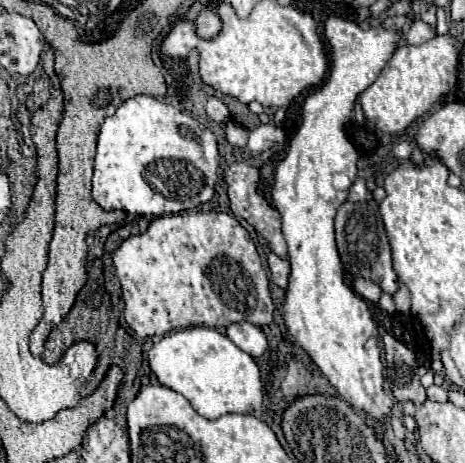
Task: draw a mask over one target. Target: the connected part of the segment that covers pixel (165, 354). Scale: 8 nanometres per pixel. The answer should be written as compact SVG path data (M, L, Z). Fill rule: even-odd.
M195 326L165 334L149 350L149 368L163 386L183 394L193 410L207 420L231 412L253 414L263 404L263 384L255 360L215 328Z

